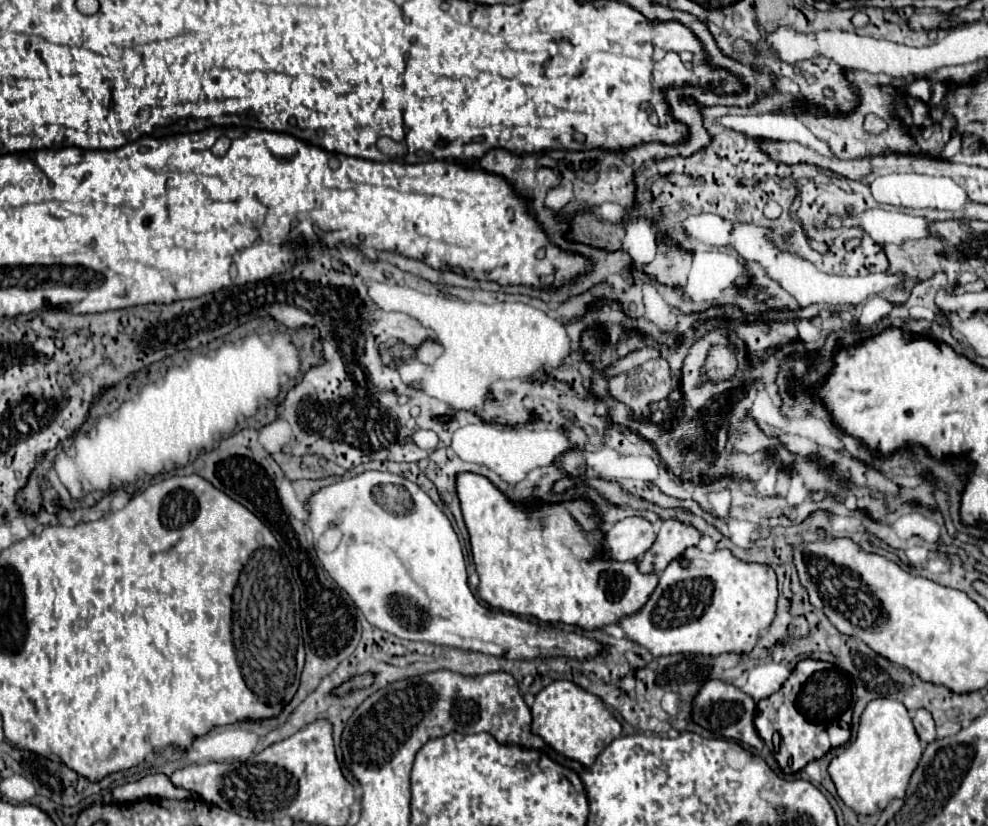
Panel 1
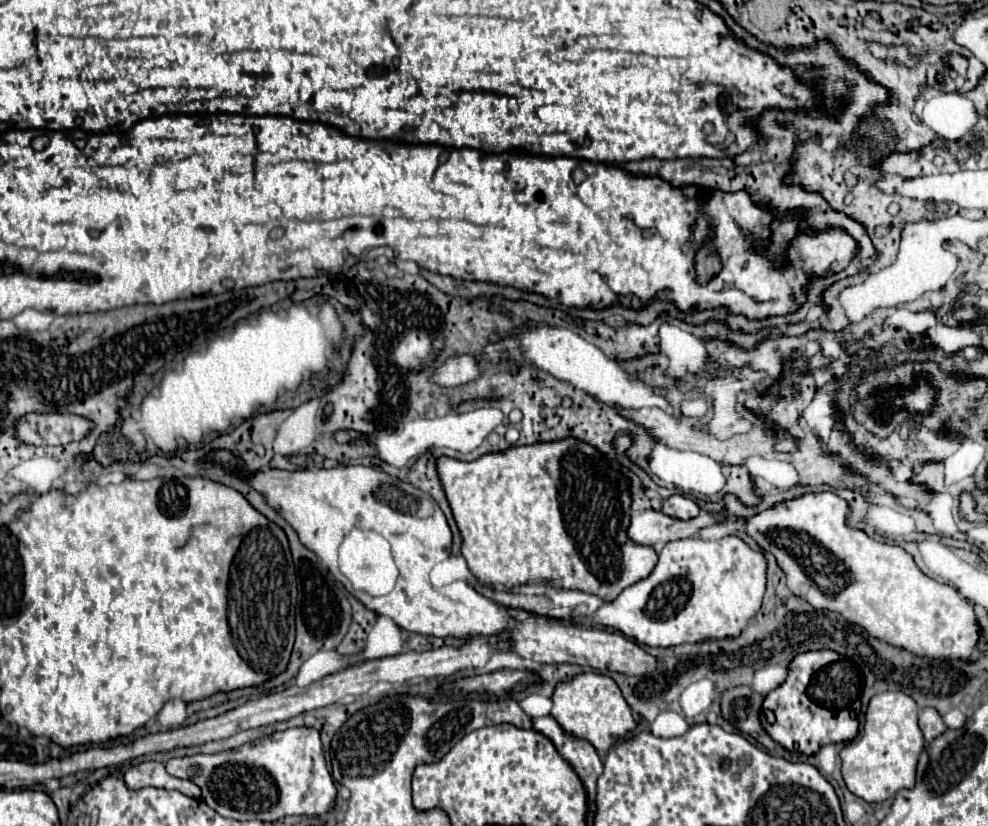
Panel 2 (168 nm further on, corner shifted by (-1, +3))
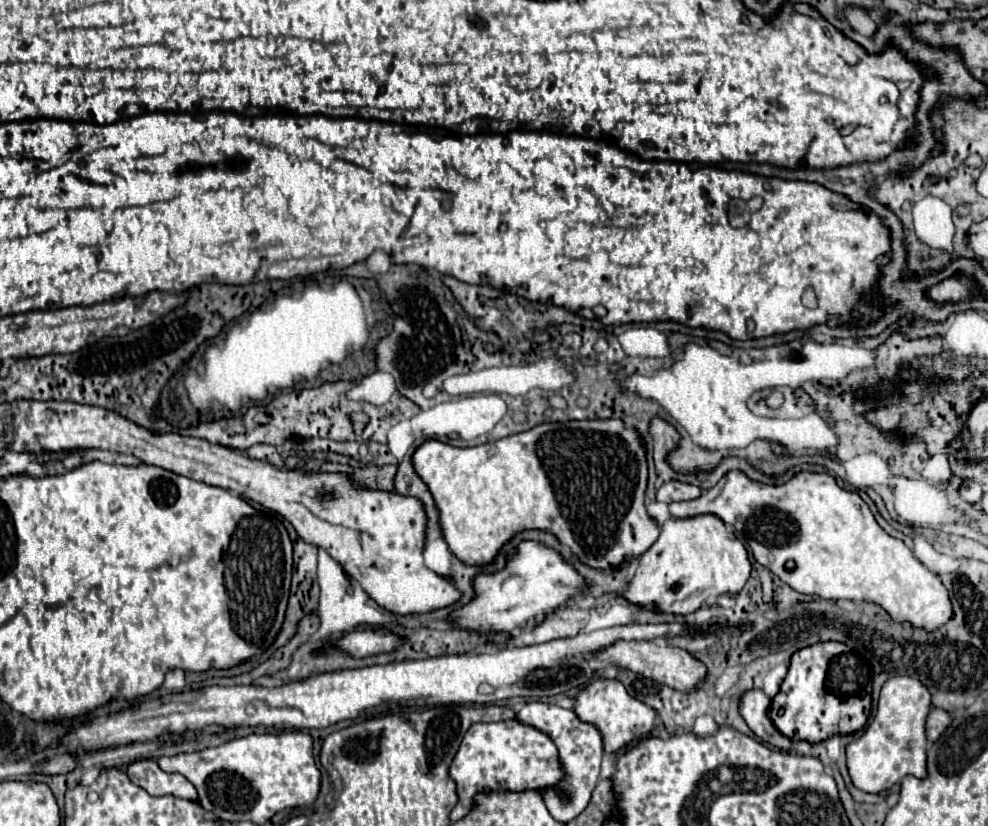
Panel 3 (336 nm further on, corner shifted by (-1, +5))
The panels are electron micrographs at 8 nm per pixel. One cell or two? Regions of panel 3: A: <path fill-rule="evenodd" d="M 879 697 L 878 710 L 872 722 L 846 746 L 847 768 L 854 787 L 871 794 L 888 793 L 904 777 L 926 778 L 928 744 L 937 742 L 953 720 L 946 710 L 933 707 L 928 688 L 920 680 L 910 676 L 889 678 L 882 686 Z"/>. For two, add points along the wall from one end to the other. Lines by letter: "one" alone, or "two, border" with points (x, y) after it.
A: two, border (932, 706), (927, 713), (924, 724), (924, 735), (928, 743)

